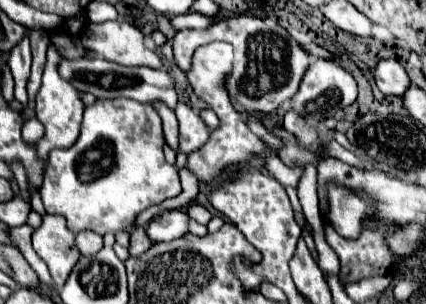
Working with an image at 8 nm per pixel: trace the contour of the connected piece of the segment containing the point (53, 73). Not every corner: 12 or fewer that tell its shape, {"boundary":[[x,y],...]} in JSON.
{"boundary":[[48,45],[36,119],[36,143],[46,165],[52,149],[68,149],[80,135],[82,93],[58,73],[62,53]]}

